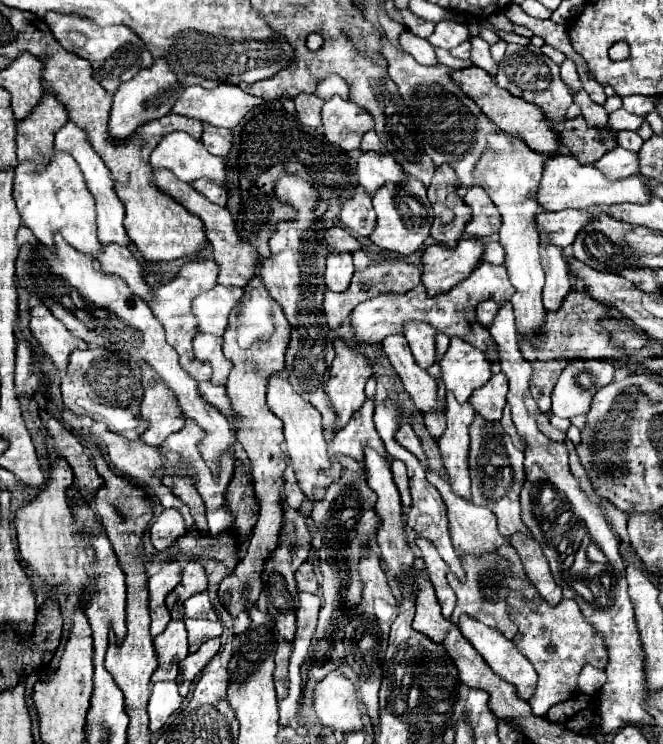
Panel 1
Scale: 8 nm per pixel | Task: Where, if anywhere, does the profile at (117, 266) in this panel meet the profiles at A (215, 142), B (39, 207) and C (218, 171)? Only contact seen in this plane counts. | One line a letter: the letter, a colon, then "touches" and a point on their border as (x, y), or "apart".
A: apart
B: touches (101, 252)
C: apart

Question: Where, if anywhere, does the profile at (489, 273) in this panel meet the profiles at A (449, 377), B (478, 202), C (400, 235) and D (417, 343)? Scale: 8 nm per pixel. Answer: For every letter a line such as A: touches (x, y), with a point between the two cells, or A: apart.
A: touches (472, 347)
B: apart
C: apart
D: touches (421, 322)

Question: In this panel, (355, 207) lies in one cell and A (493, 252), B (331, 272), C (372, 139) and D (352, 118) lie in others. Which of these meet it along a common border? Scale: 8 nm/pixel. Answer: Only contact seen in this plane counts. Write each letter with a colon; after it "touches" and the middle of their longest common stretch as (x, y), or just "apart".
A: apart
B: apart
C: apart
D: apart

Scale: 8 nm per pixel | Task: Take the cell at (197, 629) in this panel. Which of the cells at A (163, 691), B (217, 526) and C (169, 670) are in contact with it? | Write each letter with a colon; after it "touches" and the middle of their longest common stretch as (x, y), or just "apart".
A: apart
B: apart
C: touches (187, 636)

